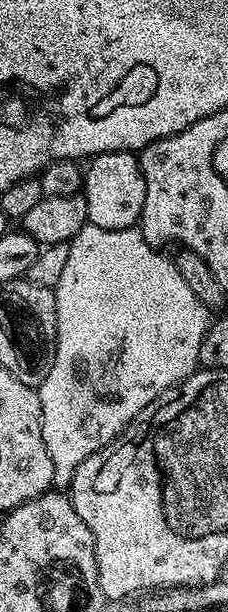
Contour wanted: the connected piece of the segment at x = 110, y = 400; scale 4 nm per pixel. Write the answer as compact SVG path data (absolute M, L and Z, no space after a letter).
M88 224L68 246L67 264L55 290L55 359L47 379L39 386L43 443L47 443L56 480L62 483L72 481L79 463L93 453L101 453L140 409L197 372L201 344L211 324L210 309L191 291L187 279L177 274L176 260L168 261L159 254L162 252L147 243L140 228L107 231Z

